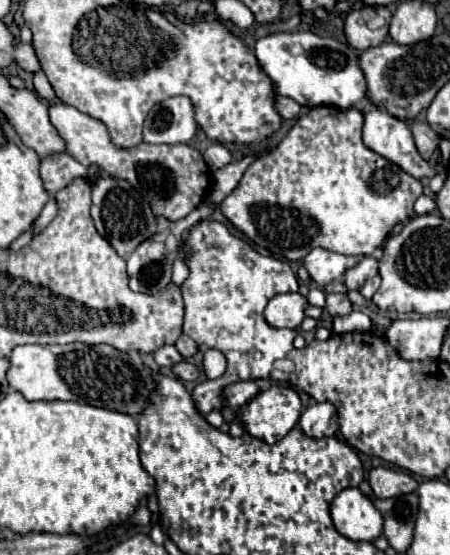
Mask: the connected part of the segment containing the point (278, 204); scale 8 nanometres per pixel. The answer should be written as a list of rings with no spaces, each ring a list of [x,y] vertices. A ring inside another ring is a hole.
[[[312,107],[306,115],[300,115],[298,121],[294,123],[294,127],[288,131],[288,135],[276,145],[276,149],[272,149],[268,155],[256,159],[244,173],[240,185],[234,189],[234,193],[230,193],[222,203],[220,203],[220,211],[228,217],[228,221],[240,229],[246,237],[250,237],[256,245],[264,247],[270,255],[280,257],[280,259],[288,259],[288,261],[298,261],[304,259],[310,249],[314,247],[322,247],[334,253],[342,253],[342,255],[370,255],[376,247],[382,247],[386,237],[392,233],[394,225],[398,223],[406,223],[414,217],[414,201],[422,195],[422,183],[418,179],[414,179],[412,175],[404,173],[400,167],[392,165],[390,161],[386,161],[384,157],[380,157],[378,153],[374,153],[372,149],[368,149],[362,143],[362,113],[358,109],[338,109],[338,107]]]

